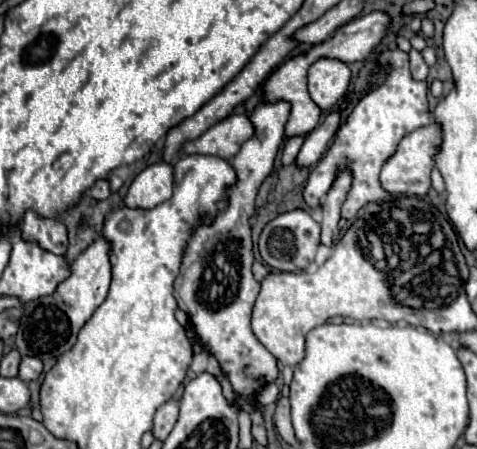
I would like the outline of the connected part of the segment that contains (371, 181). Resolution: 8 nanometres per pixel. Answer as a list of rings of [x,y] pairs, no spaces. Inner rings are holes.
[[[386,51],[380,55],[380,63],[390,67],[386,81],[366,93],[352,109],[348,121],[338,129],[336,141],[330,147],[330,151],[320,159],[320,163],[312,169],[308,177],[308,185],[304,189],[304,199],[308,205],[318,205],[326,196],[326,193],[336,177],[336,173],[344,167],[348,167],[354,175],[350,193],[342,207],[344,219],[354,219],[354,215],[370,201],[384,201],[388,199],[388,191],[380,185],[380,169],[382,165],[394,155],[398,143],[412,133],[414,129],[420,129],[424,125],[432,123],[432,115],[428,111],[428,85],[422,81],[414,81],[408,71],[408,53],[404,51]]]

